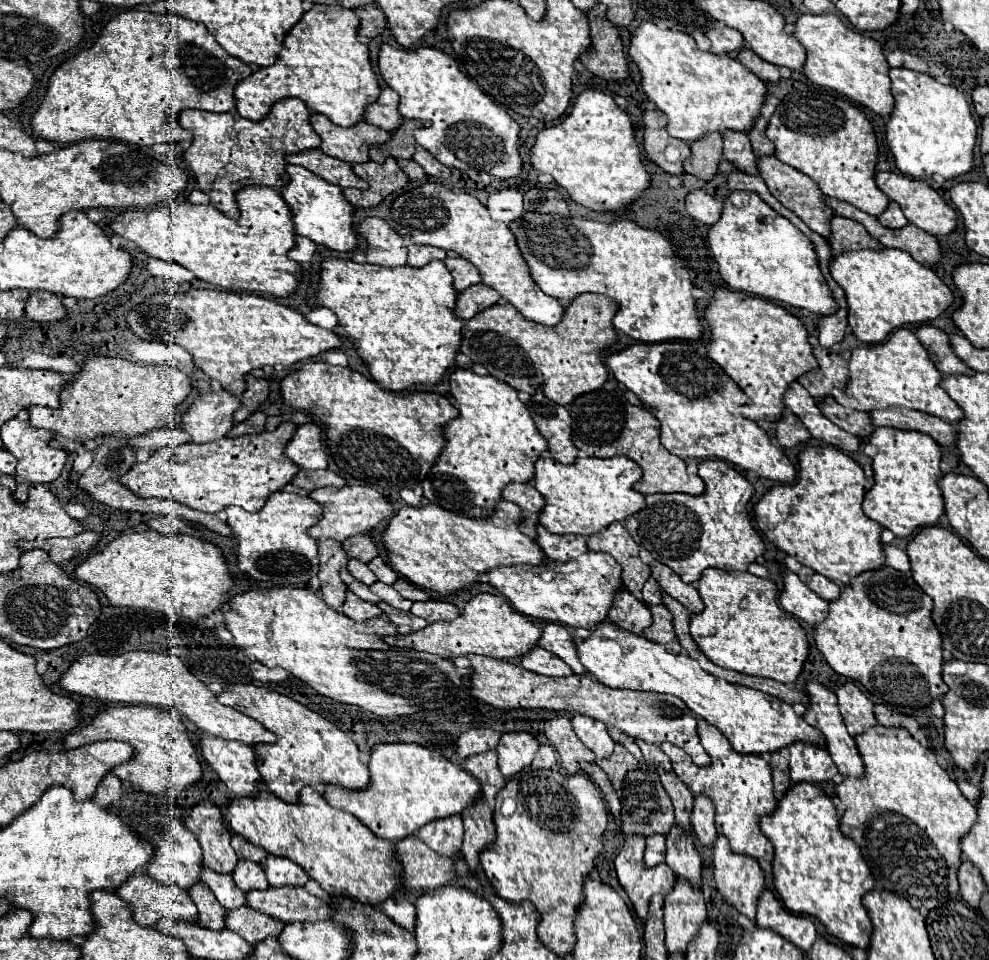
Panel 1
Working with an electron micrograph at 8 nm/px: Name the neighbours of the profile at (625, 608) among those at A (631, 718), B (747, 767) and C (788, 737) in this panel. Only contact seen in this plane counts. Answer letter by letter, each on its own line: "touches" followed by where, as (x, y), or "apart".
A: apart
B: apart
C: touches (623, 628)

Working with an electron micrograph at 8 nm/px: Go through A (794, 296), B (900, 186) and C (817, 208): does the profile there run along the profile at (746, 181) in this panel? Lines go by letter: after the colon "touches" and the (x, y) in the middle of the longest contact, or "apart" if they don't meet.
A: touches (755, 192)
B: apart
C: touches (768, 188)

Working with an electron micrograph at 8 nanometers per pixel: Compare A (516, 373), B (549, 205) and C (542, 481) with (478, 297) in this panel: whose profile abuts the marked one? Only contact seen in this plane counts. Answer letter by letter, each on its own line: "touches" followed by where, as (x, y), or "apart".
A: touches (483, 309)
B: apart
C: apart

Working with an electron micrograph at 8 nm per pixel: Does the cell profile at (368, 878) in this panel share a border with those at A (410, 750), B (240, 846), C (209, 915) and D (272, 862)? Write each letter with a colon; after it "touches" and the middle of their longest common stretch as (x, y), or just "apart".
A: touches (355, 818)
B: touches (251, 842)
C: apart
D: touches (293, 862)

